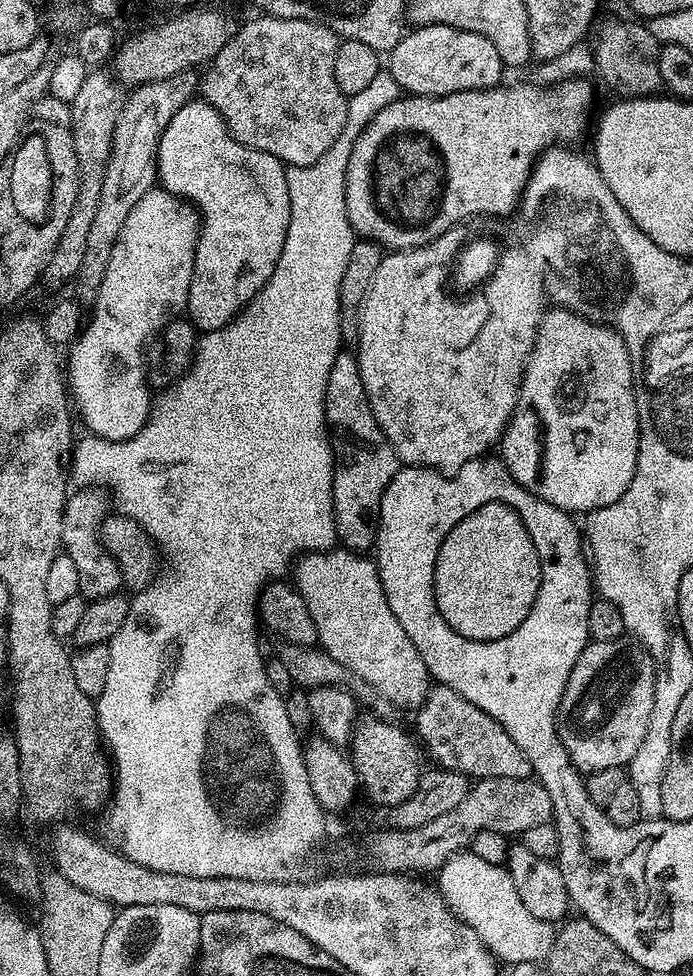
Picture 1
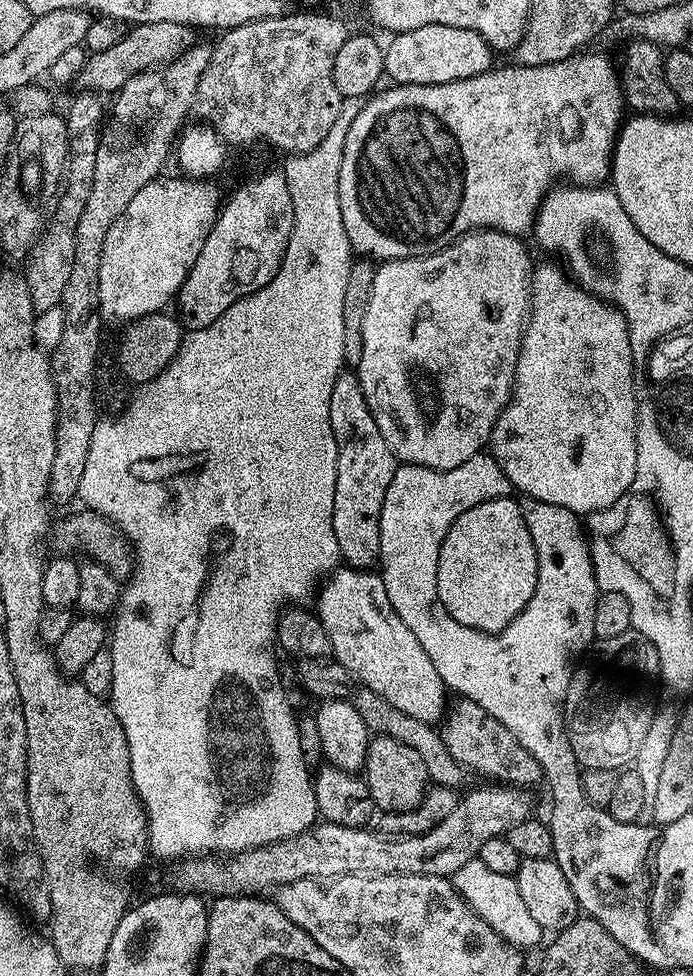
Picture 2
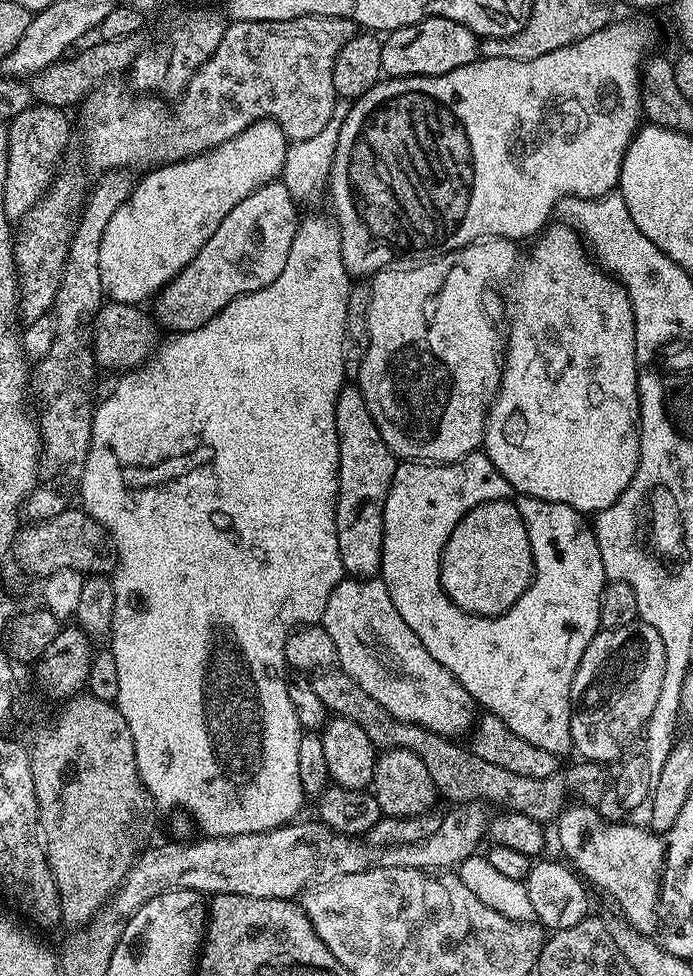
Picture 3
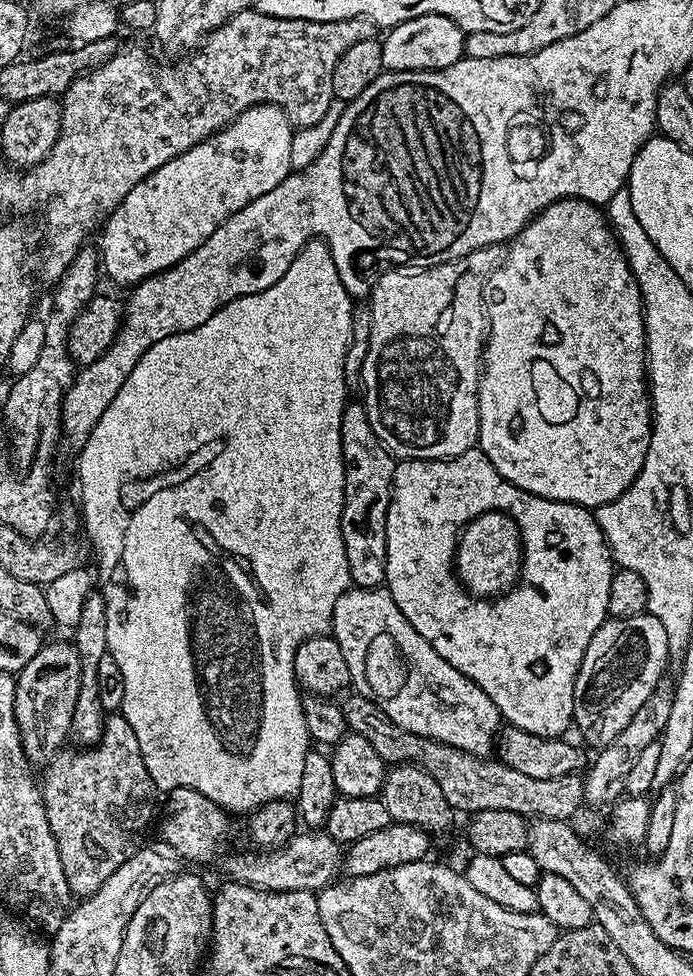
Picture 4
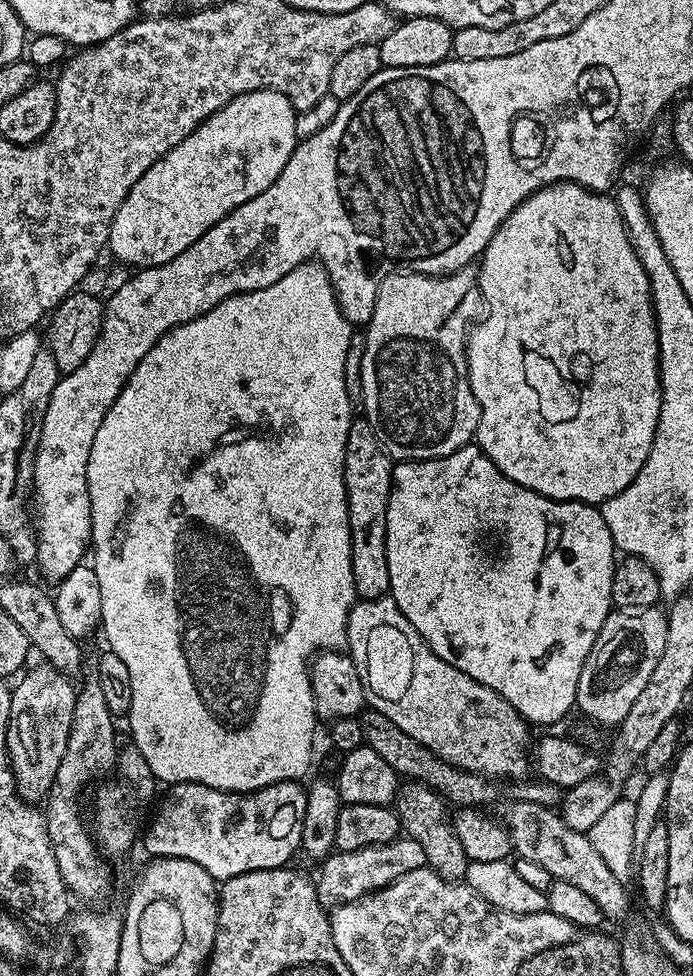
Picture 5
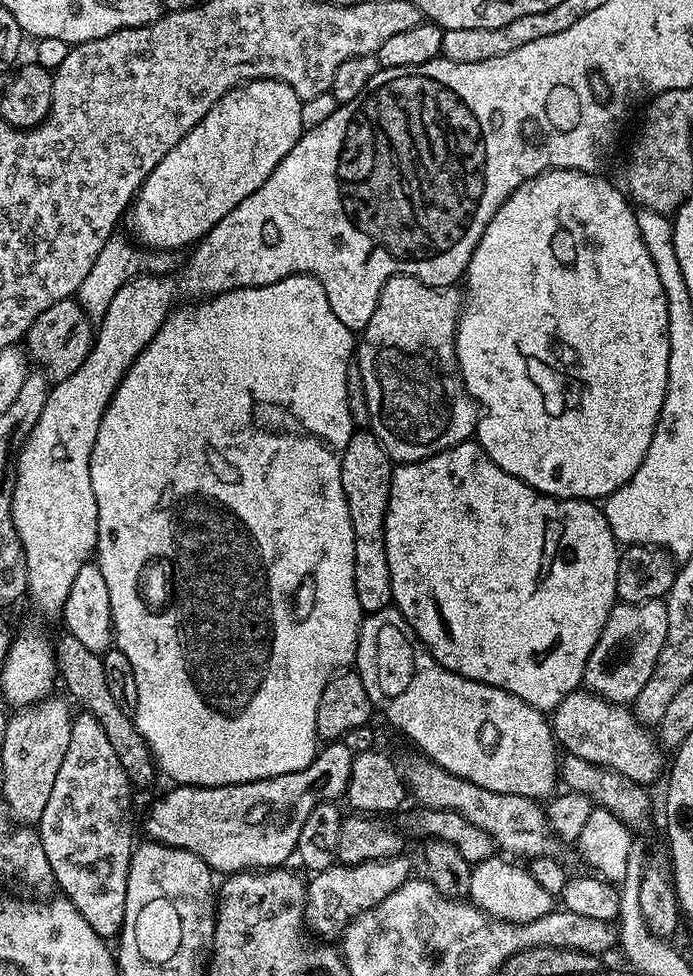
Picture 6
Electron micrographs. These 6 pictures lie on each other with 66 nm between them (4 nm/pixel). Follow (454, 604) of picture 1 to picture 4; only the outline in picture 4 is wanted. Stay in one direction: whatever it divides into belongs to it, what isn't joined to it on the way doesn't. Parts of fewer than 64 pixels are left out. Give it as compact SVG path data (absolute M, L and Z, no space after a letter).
M501 512L474 518L460 533L456 542L456 576L471 595L477 598L495 598L509 592L520 578L524 547L520 531L510 518Z

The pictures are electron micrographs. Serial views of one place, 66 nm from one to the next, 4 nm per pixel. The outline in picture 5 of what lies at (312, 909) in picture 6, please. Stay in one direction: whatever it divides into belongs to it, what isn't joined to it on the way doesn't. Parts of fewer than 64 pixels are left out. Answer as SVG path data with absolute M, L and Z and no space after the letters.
M397 838L389 844L375 844L362 850L333 851L332 855L325 856L319 865L320 877L315 877L314 880L316 893L320 903L325 906L349 904L352 900L371 896L378 889L390 886L394 881L425 865L426 854L422 851L422 846L411 838Z

